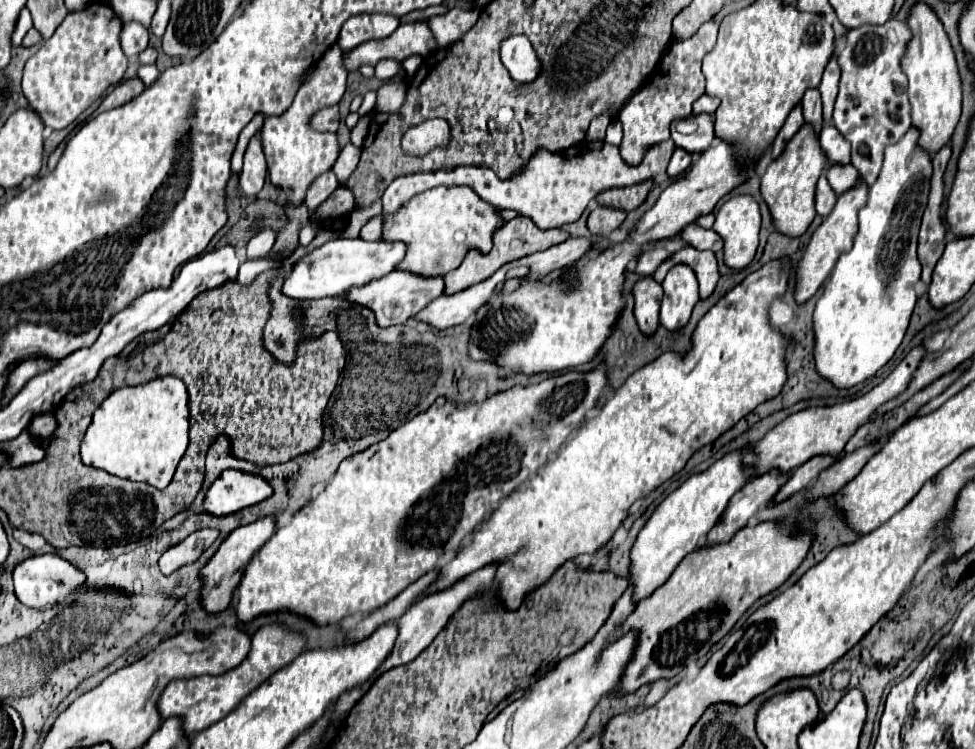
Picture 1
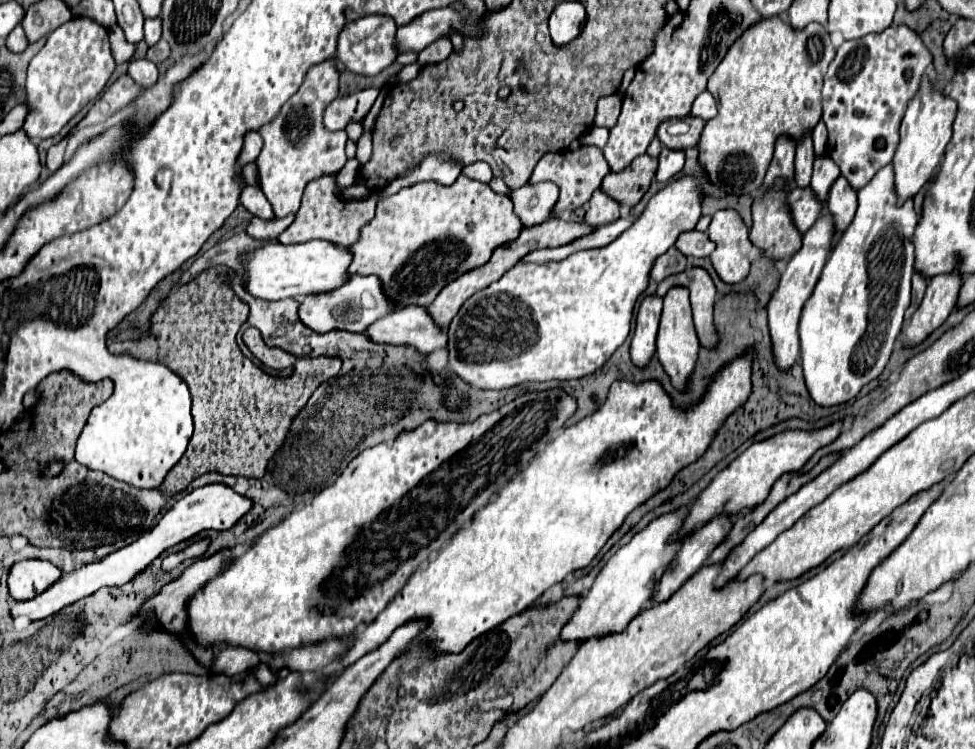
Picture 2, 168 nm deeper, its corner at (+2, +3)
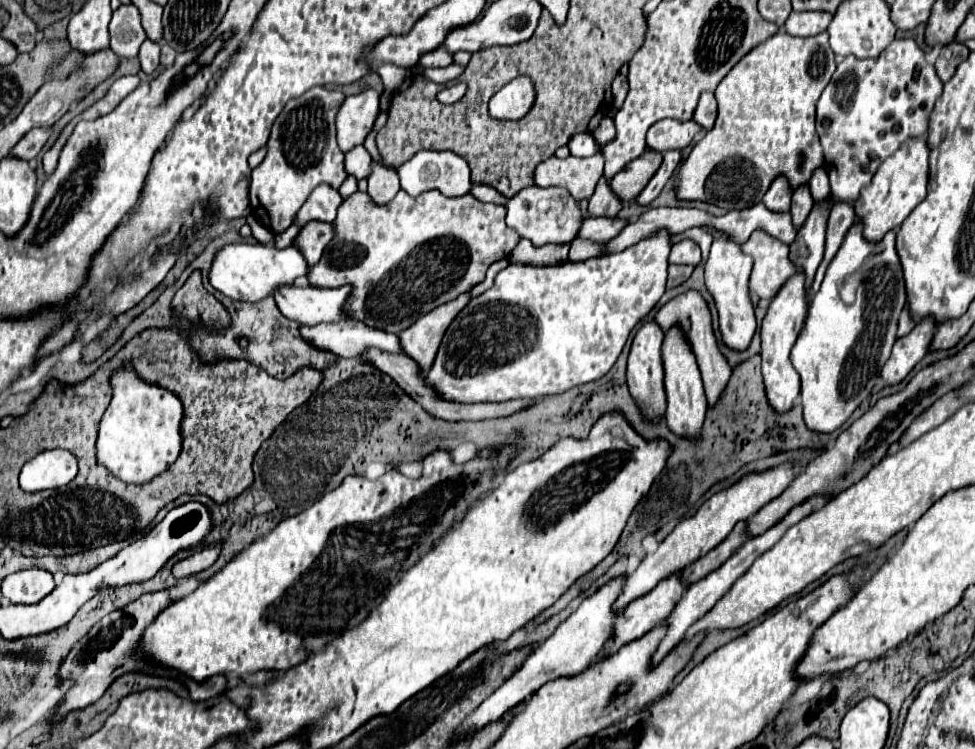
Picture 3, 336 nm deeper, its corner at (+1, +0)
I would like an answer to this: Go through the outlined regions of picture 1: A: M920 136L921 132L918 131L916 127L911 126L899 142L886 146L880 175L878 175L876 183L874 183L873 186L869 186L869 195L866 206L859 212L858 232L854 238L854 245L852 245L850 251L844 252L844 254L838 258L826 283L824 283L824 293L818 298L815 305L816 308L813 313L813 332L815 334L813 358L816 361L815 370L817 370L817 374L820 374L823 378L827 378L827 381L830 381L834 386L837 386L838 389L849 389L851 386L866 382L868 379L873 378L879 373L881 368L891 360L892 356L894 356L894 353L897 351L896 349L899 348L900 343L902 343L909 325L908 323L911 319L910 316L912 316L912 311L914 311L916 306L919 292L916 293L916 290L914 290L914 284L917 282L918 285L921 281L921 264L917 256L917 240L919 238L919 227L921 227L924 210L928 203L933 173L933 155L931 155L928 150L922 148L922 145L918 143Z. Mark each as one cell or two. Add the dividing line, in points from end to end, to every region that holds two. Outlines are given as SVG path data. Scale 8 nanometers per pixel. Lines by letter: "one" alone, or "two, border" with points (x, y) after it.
A: one

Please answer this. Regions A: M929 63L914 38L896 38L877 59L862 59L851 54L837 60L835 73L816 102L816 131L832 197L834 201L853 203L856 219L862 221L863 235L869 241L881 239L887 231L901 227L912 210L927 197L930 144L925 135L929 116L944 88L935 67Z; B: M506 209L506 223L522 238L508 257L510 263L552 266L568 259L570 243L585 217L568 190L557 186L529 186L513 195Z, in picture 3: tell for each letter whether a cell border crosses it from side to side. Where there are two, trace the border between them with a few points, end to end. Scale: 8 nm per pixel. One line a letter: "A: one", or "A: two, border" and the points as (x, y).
A: two, border (924, 136), (911, 135), (908, 137), (877, 168), (870, 183), (851, 202)
B: two, border (522, 239), (526, 238), (534, 245), (543, 245), (550, 242), (566, 243), (569, 245)

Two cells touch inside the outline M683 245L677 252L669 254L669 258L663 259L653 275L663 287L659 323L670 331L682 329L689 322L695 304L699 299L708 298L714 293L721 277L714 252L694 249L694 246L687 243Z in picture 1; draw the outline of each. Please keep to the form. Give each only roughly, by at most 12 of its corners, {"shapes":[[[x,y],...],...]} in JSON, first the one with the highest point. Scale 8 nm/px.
{"shapes":[[[683,245],[663,259],[653,277],[662,283],[672,266],[691,266],[700,299],[714,293],[721,277],[716,254]],[[672,266],[663,282],[659,323],[689,322],[700,299],[691,266]]]}

